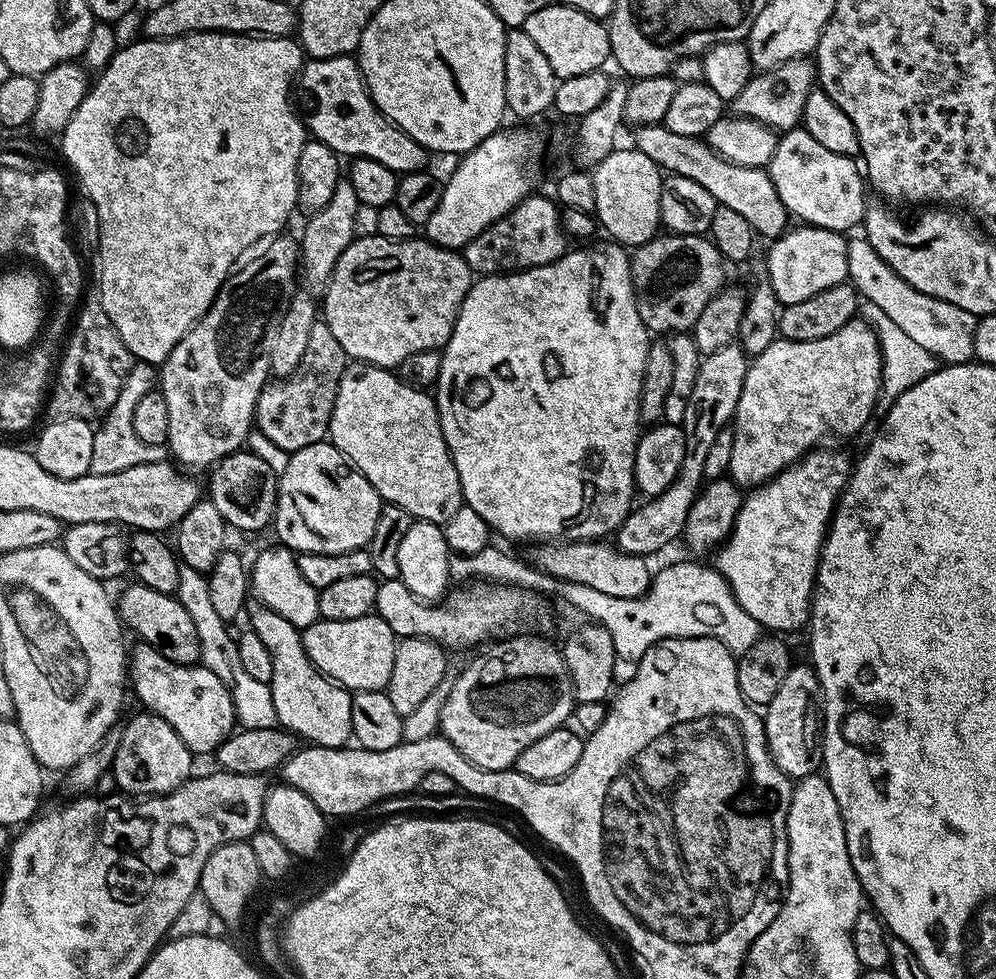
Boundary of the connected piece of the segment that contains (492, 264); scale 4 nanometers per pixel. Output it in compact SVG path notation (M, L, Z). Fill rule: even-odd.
M533 194L526 197L514 210L510 210L498 222L491 224L478 238L474 238L465 248L462 255L468 263L469 270L477 277L499 276L510 272L525 272L528 268L541 268L562 259L570 248L570 237L562 223L562 212L555 199Z

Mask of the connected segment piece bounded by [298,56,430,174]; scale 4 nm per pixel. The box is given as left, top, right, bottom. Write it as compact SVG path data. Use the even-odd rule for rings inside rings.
M335 56L334 58L322 58L321 60L309 59L304 67L298 73L298 92L304 95L304 108L308 111L306 115L306 128L310 133L311 139L320 140L326 146L330 146L330 150L334 150L336 155L341 158L355 158L361 156L362 158L370 158L374 162L382 162L382 166L386 166L390 171L403 174L405 172L422 172L429 167L428 159L430 153L427 148L423 148L418 142L414 142L414 138L410 138L410 134L406 134L397 124L393 124L391 120L387 120L376 108L376 103L372 100L372 95L368 93L367 88L364 87L364 76L360 73L359 63L352 56Z

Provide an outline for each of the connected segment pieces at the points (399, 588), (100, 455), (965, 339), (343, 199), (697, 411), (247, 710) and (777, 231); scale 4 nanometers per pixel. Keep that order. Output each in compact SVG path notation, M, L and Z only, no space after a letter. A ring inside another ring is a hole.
M400 579L384 580L376 595L374 612L384 619L396 637L424 636L448 650L464 648L467 644L476 644L487 636L505 631L500 620L504 620L504 612L512 612L516 588L508 592L506 584L491 582L468 582L457 588L460 588L457 592L449 591L443 602L425 602L418 599Z
M135 361L127 375L122 391L111 410L95 429L93 443L93 457L91 458L90 474L114 474L120 470L129 469L130 466L149 464L162 461L169 457L169 451L165 445L144 443L134 431L134 411L139 399L146 393L153 391L158 380L158 372L155 365L144 361Z
M867 238L848 240L848 280L867 303L878 306L878 310L885 312L922 350L930 350L937 361L949 365L967 364L973 359L977 316L970 310L962 310L962 306L914 290L914 286L894 274L894 270L878 258Z
M341 178L338 186L334 186L334 194L331 195L330 202L326 202L326 206L322 206L322 210L313 212L307 217L308 225L305 226L304 233L300 236L300 260L298 256L298 264L302 269L303 287L308 292L312 294L323 293L324 289L328 287L328 279L332 277L332 271L338 258L344 253L346 246L350 246L352 241L357 239L354 234L354 213L358 211L360 204L358 194L354 194L354 186L350 186L347 178Z
M736 342L722 346L722 350L714 350L714 354L701 359L698 379L694 382L690 402L686 402L682 425L686 438L686 458L682 458L682 466L678 466L674 482L670 482L670 486L666 486L666 490L651 502L644 502L641 508L640 505L633 507L616 529L614 544L621 552L652 558L655 552L662 551L667 544L672 544L675 540L677 543L681 539L686 518L697 503L696 495L700 492L700 484L705 481L706 454L710 446L714 446L718 430L729 427L730 421L736 415L738 398L742 394L749 363L748 353Z
M181 563L178 570L178 586L174 595L177 600L182 602L182 606L186 606L186 614L190 614L190 619L194 622L194 630L198 630L199 663L206 670L210 670L210 674L216 675L230 694L232 705L236 711L236 724L240 728L249 728L250 730L266 730L277 727L272 686L257 682L254 678L250 678L250 674L246 674L246 669L238 659L233 633L228 633L229 625L222 618L218 618L217 612L214 611L214 605L210 603L207 575L194 570L186 563Z
M661 124L641 125L635 132L633 145L658 165L661 171L698 182L713 194L717 205L741 214L759 237L762 235L766 240L773 240L787 231L790 213L782 205L767 169L738 166L717 155L705 139L674 134Z

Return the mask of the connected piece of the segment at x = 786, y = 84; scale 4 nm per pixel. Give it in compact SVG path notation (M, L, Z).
M811 59L791 60L777 68L757 71L752 80L742 86L742 94L730 102L730 108L735 115L757 120L783 134L803 121L807 96L816 83L816 65Z

